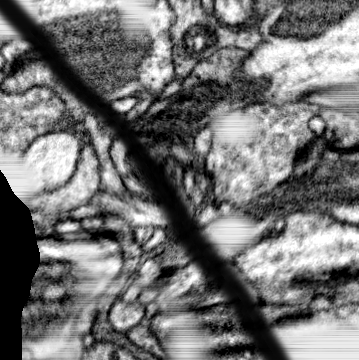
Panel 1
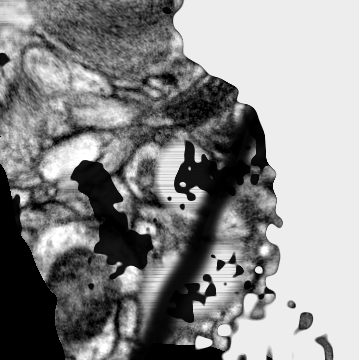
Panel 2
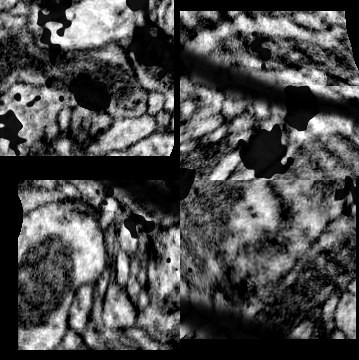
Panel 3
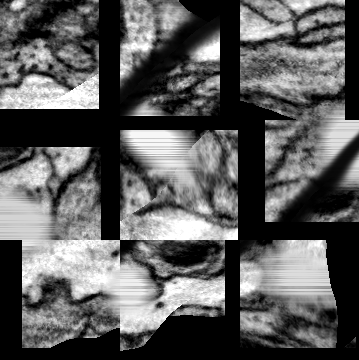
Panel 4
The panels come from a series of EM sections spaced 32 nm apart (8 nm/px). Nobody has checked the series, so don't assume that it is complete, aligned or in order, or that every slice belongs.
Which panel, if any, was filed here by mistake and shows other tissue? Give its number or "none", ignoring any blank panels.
4

